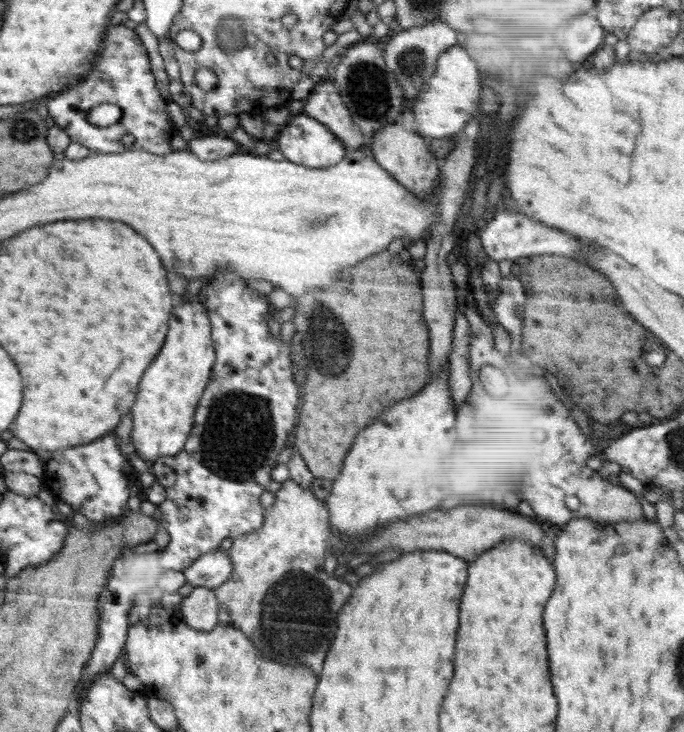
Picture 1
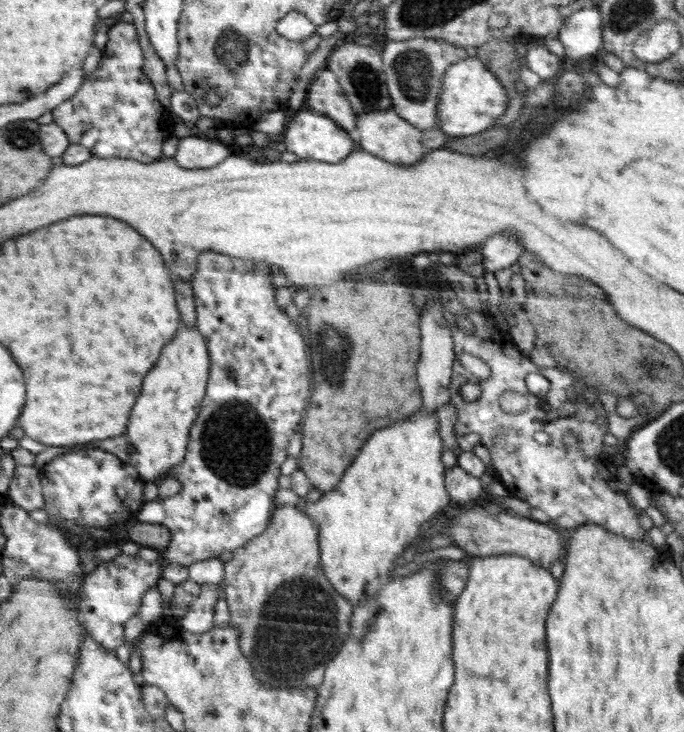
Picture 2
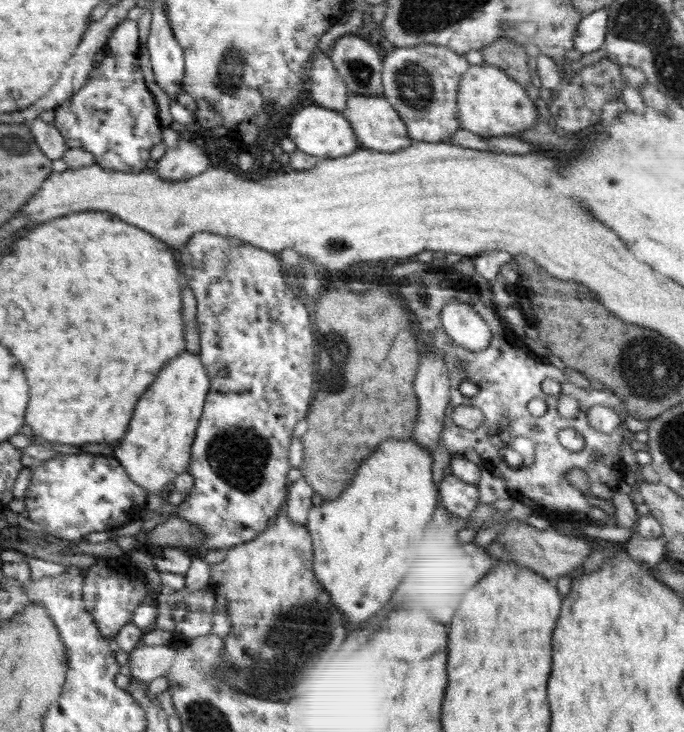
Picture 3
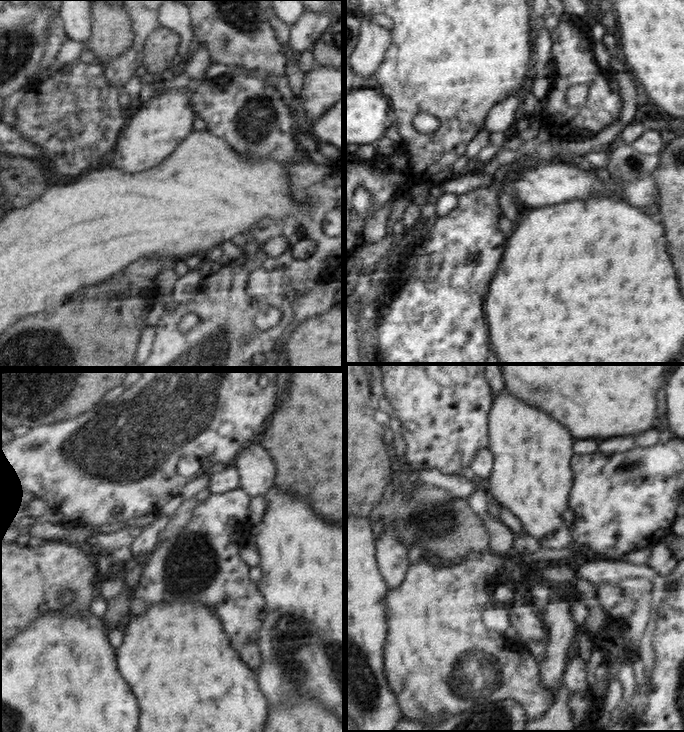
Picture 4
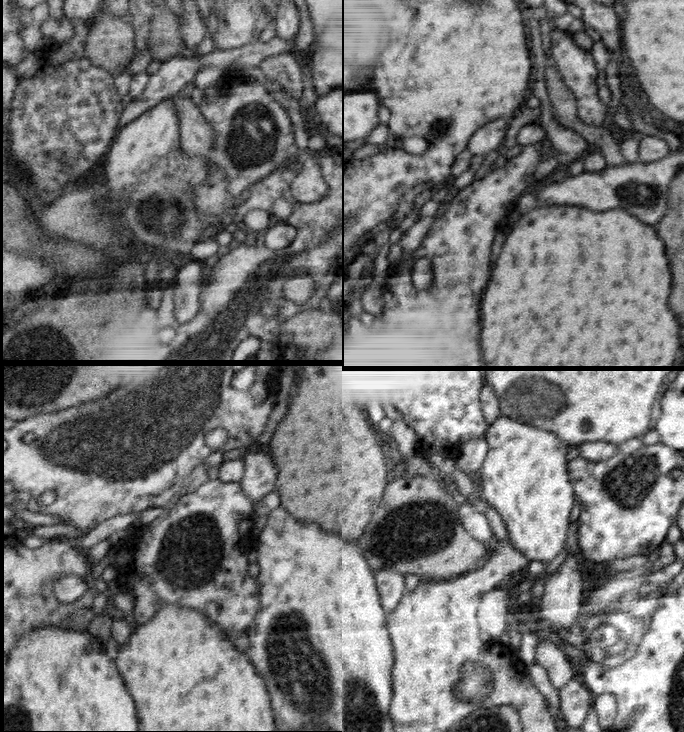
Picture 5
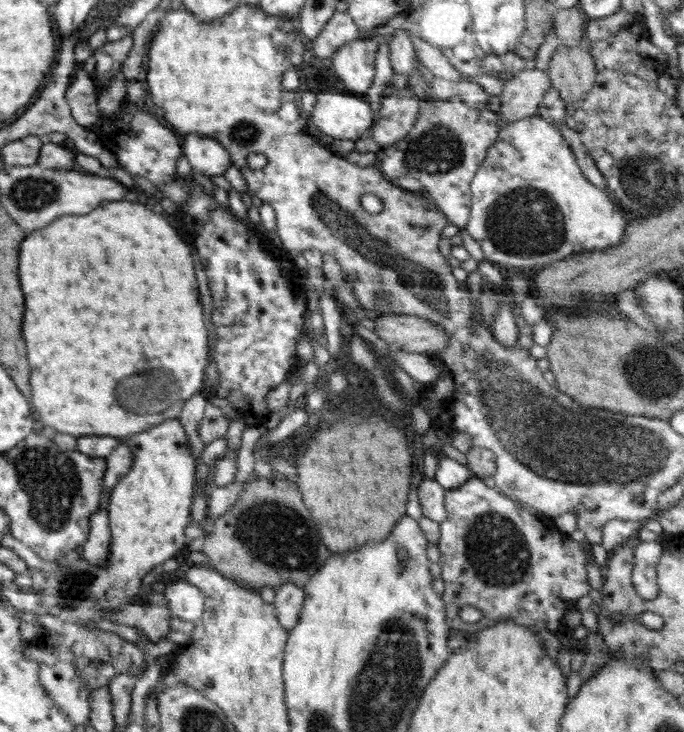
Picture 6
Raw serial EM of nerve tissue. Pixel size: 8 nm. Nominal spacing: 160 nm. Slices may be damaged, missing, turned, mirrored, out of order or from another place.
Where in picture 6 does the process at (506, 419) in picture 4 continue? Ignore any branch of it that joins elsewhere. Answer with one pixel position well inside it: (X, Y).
(149, 509)

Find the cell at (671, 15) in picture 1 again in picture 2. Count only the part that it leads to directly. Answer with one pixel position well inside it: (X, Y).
(663, 41)

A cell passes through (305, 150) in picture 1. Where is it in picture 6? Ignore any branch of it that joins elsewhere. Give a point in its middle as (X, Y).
(340, 116)

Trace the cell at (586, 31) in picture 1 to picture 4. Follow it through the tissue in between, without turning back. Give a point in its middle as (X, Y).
(74, 13)

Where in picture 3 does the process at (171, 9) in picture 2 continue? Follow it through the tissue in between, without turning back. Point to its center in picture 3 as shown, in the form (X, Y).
(167, 60)

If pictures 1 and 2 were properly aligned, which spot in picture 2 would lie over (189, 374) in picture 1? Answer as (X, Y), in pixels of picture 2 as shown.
(189, 374)

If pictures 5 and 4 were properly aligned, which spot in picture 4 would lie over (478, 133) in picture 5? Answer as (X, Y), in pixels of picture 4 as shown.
(481, 129)

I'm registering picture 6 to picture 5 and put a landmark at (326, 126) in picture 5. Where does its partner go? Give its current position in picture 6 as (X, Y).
(359, 133)

